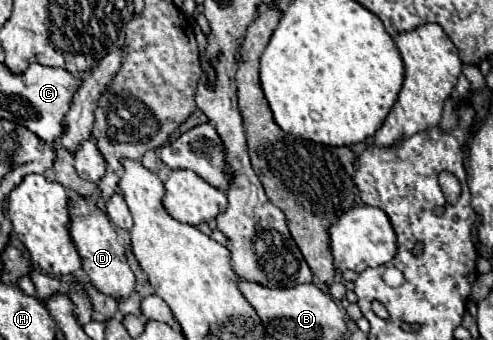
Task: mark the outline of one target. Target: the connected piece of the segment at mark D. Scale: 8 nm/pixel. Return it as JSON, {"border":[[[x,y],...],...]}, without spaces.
{"border":[[[78,196],[70,198],[68,204],[68,214],[70,214],[70,238],[80,254],[82,260],[82,270],[90,276],[90,282],[104,294],[114,296],[114,298],[126,298],[134,292],[134,274],[128,268],[124,248],[118,244],[118,234],[114,224],[108,220],[108,216],[96,206],[96,202],[88,196]]]}

